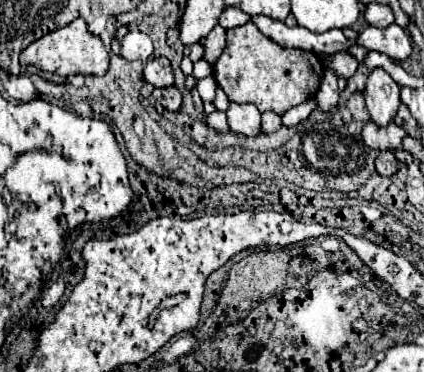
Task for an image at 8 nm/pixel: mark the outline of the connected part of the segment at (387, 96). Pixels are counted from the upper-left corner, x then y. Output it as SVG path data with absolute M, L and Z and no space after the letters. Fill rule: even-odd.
M373 69L367 79L367 87L363 91L367 109L371 113L371 121L379 127L385 127L393 121L399 107L399 85L391 79L383 69Z

